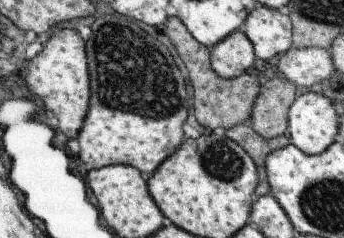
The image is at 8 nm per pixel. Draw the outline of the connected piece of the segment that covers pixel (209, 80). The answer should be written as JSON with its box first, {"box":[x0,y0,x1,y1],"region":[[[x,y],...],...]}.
{"box":[163,16,260,130],"region":[[[168,16],[164,27],[163,33],[170,39],[170,43],[174,45],[174,49],[178,51],[178,55],[184,61],[184,65],[188,68],[189,78],[188,81],[194,87],[194,99],[192,104],[194,107],[194,115],[198,123],[202,127],[210,127],[214,130],[216,127],[228,129],[240,123],[245,123],[250,119],[254,101],[260,93],[260,80],[258,77],[244,72],[240,77],[234,79],[222,78],[214,70],[212,70],[210,62],[210,50],[198,43],[190,31],[186,29],[186,25],[178,19],[178,16]]]}

